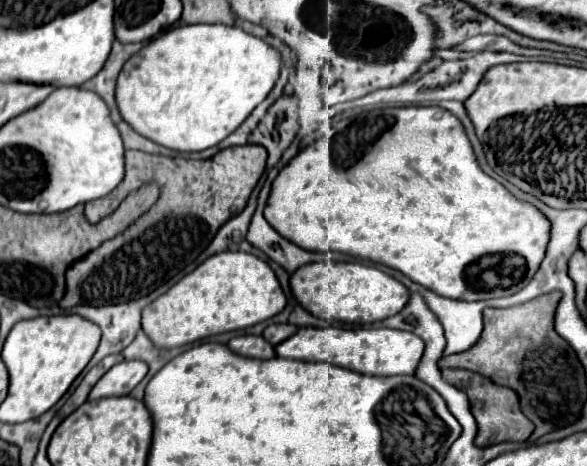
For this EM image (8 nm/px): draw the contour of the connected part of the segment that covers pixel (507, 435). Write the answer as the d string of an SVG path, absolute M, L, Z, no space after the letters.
M446 368L446 370L442 370L442 376L452 386L466 392L466 396L470 400L472 414L478 422L478 434L476 434L476 440L474 440L476 446L484 448L484 446L492 446L492 444L498 444L498 442L526 442L530 438L530 434L534 432L532 422L528 422L528 418L520 412L518 396L510 388L496 386L488 378L484 378L476 372L470 372L470 370L458 370L458 368L448 370Z

